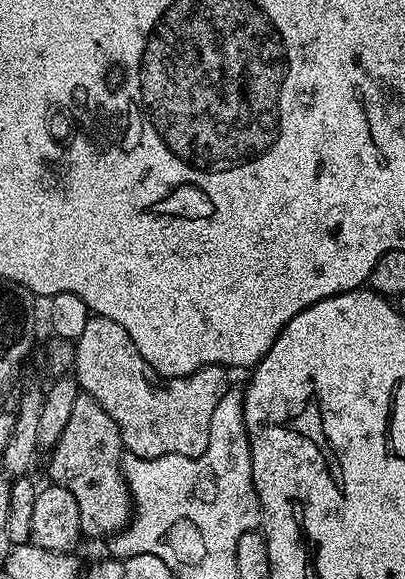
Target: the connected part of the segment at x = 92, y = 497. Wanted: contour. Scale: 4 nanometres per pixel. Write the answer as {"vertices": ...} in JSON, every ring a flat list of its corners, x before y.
{"vertices":[[79,398,76,402,75,409,72,412,71,421,65,426,64,432,61,434,59,441,54,447,50,449,51,465,48,466,47,472,51,475,49,478,51,484,59,484,62,488,67,488,69,494,73,494,73,498,77,500,77,510,81,514,81,533,84,537,87,536,104,536,104,538,110,538,115,535,116,532,122,532,127,527,132,515,133,505,131,502,131,491,127,489,127,483,123,477,123,453,125,449,123,447,123,439,119,433,119,427,117,422,113,422,113,418,102,408,102,406,90,398]]}

